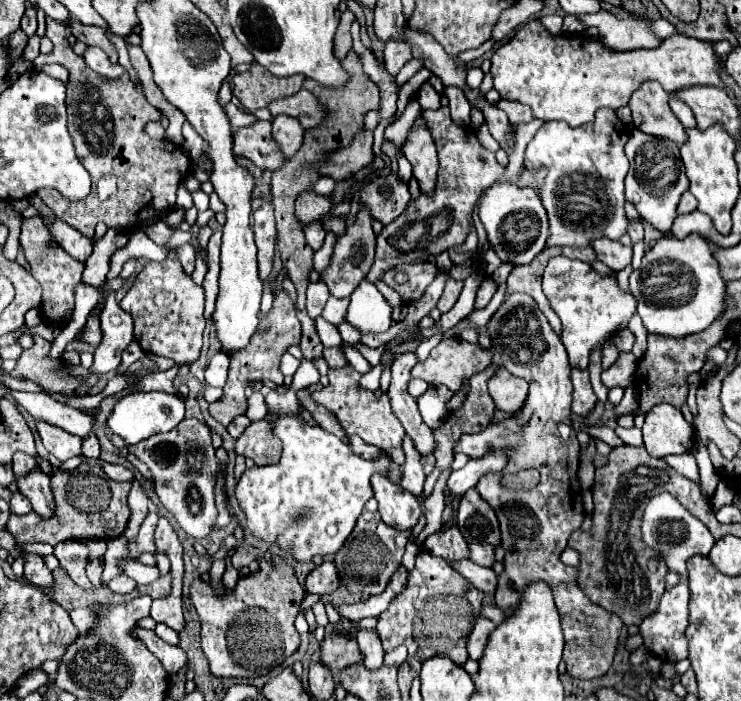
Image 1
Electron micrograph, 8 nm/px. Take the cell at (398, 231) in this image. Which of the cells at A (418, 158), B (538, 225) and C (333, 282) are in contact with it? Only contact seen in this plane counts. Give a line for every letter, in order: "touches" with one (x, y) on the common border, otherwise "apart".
A: touches (436, 154)
B: touches (483, 190)
C: touches (373, 258)

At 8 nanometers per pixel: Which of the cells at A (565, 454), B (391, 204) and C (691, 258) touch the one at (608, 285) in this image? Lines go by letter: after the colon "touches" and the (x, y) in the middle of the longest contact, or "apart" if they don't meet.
A: touches (566, 353)
B: apart
C: touches (635, 299)

